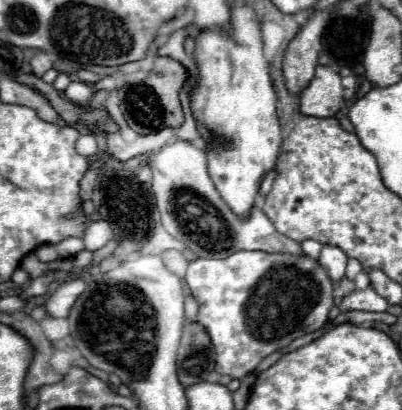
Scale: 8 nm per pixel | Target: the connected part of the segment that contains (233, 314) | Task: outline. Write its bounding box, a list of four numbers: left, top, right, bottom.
[185,252,333,378]

